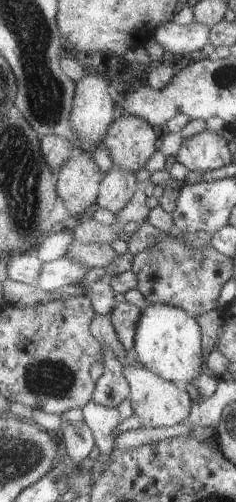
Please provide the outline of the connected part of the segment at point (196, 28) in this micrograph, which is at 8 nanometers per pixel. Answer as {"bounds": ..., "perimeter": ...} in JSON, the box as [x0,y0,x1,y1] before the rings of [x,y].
{"bounds":[154,21,212,55],"perimeter":[[[173,21],[160,25],[154,33],[154,39],[173,55],[185,55],[203,49],[210,41],[212,28],[197,21],[186,26]]]}

